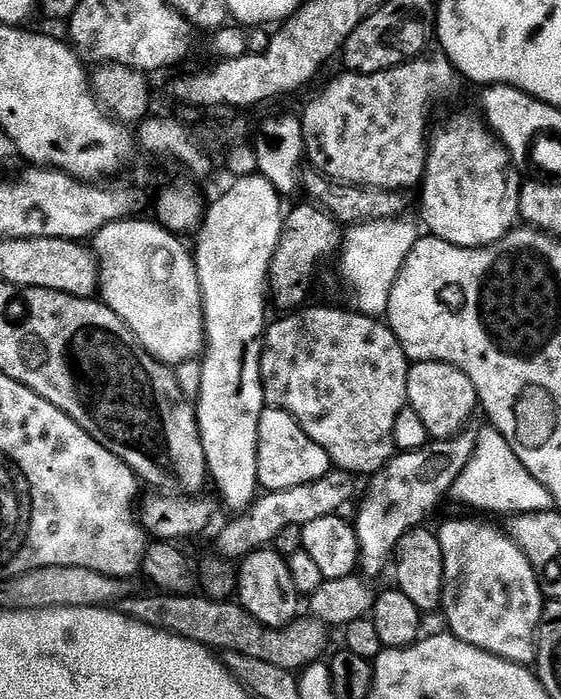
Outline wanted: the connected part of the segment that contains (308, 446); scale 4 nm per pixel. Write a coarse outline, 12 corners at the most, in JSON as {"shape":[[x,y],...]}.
{"shape":[[276,406],[260,419],[260,471],[272,492],[317,484],[328,449]]}

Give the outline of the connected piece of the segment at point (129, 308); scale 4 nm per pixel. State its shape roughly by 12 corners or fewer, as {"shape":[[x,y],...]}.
{"shape":[[125,218],[94,237],[103,299],[160,362],[205,351],[193,253]]}

